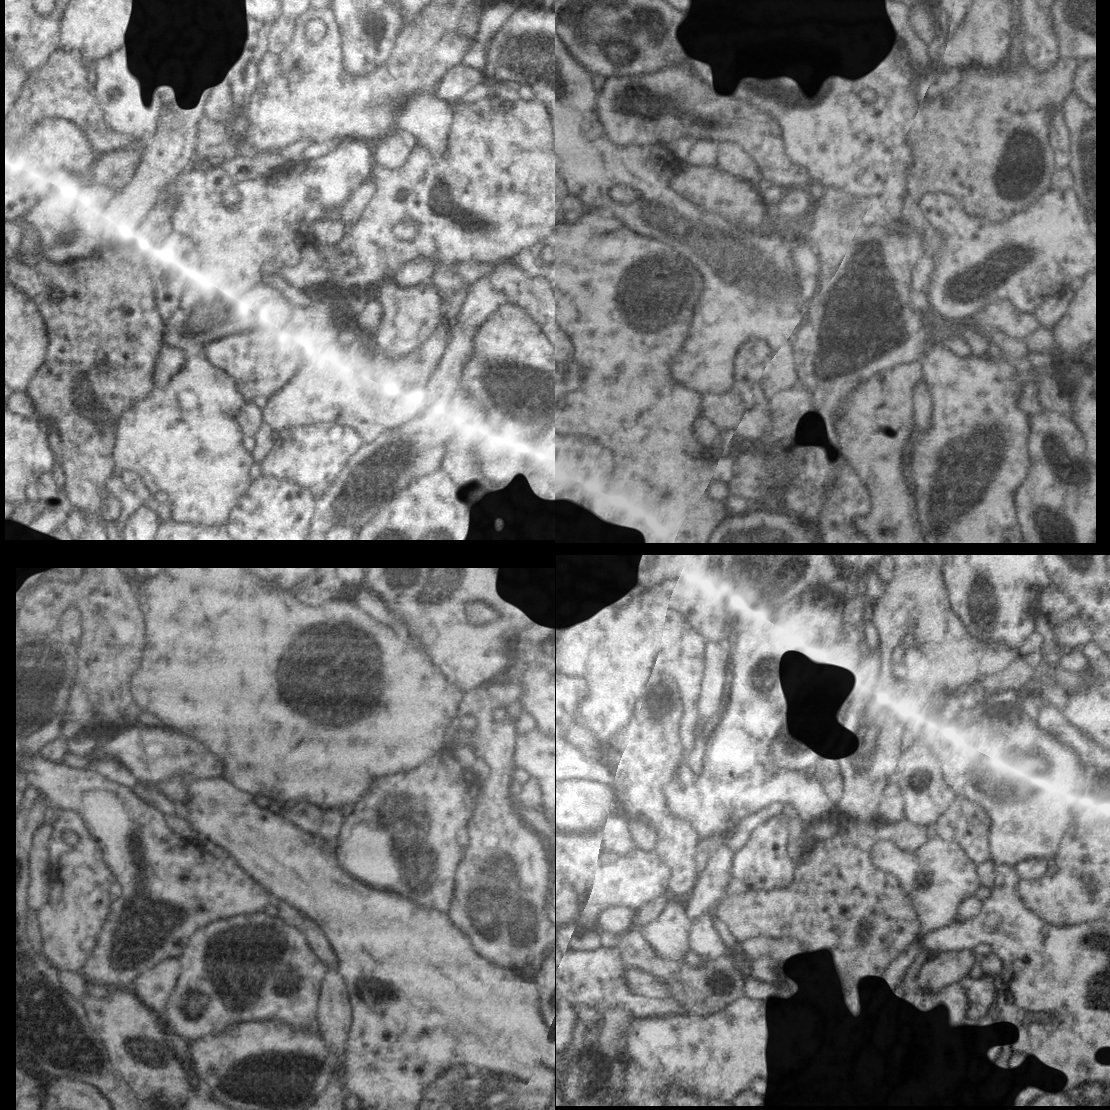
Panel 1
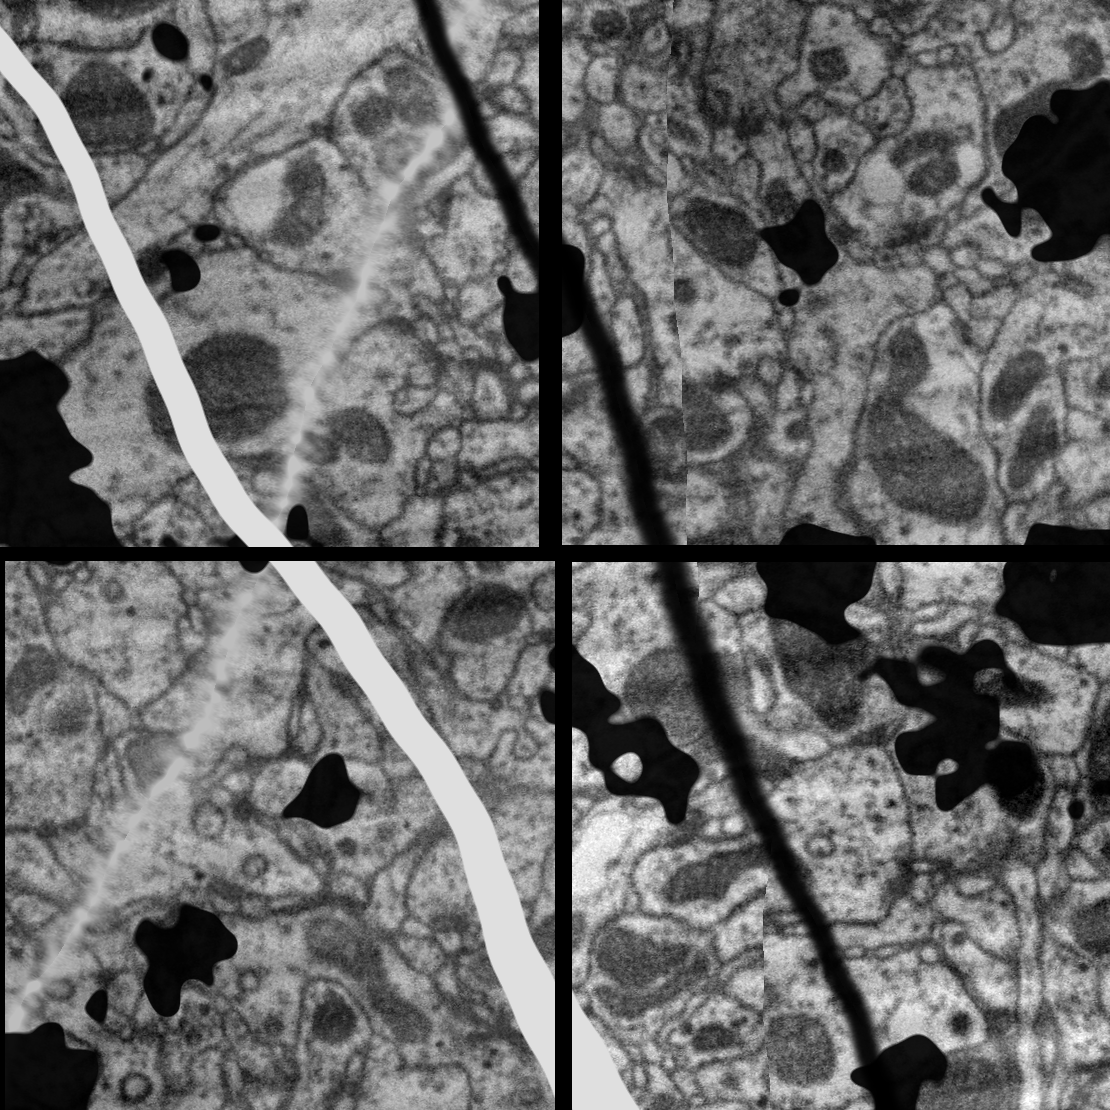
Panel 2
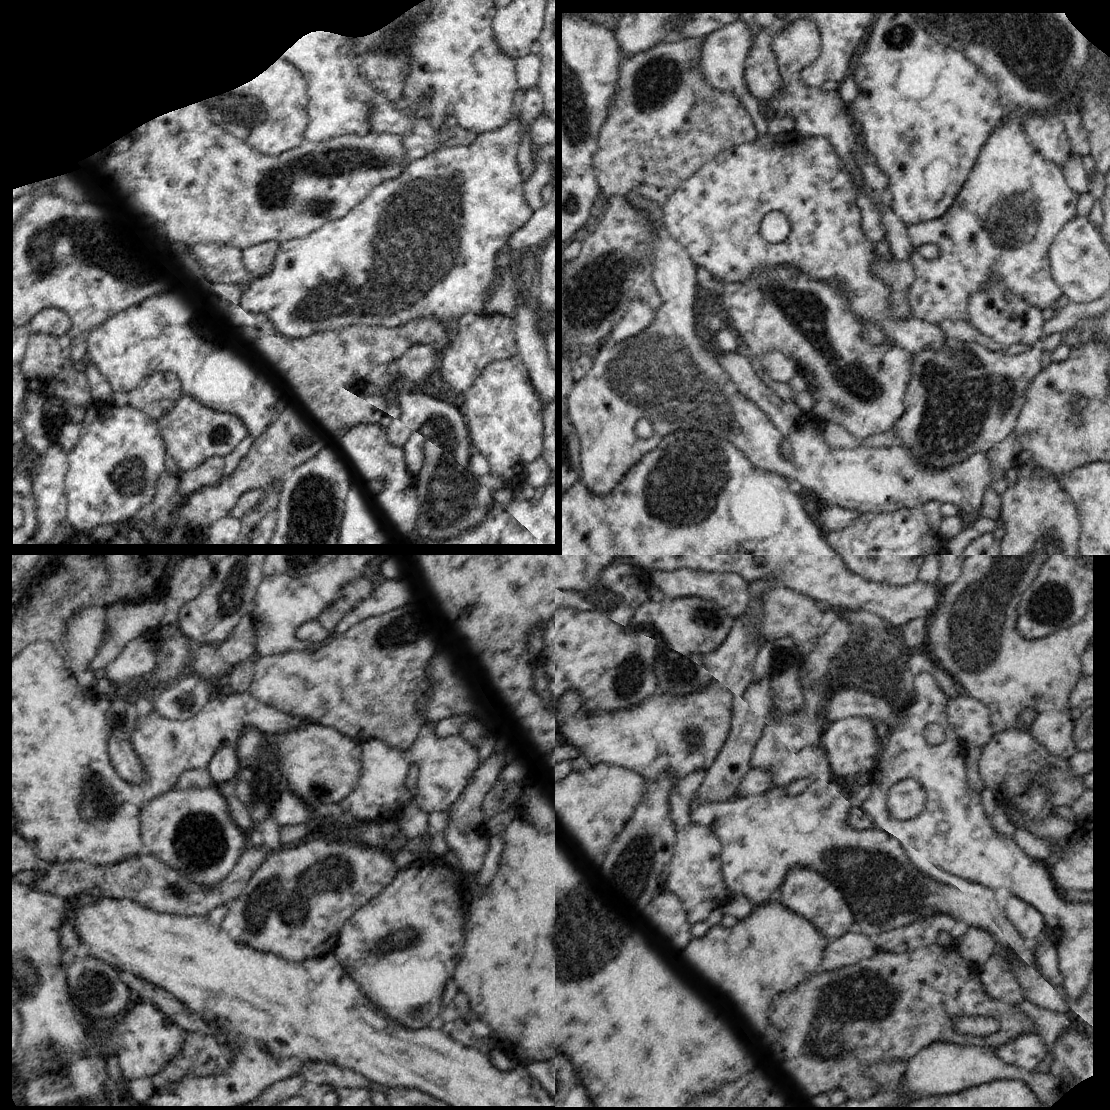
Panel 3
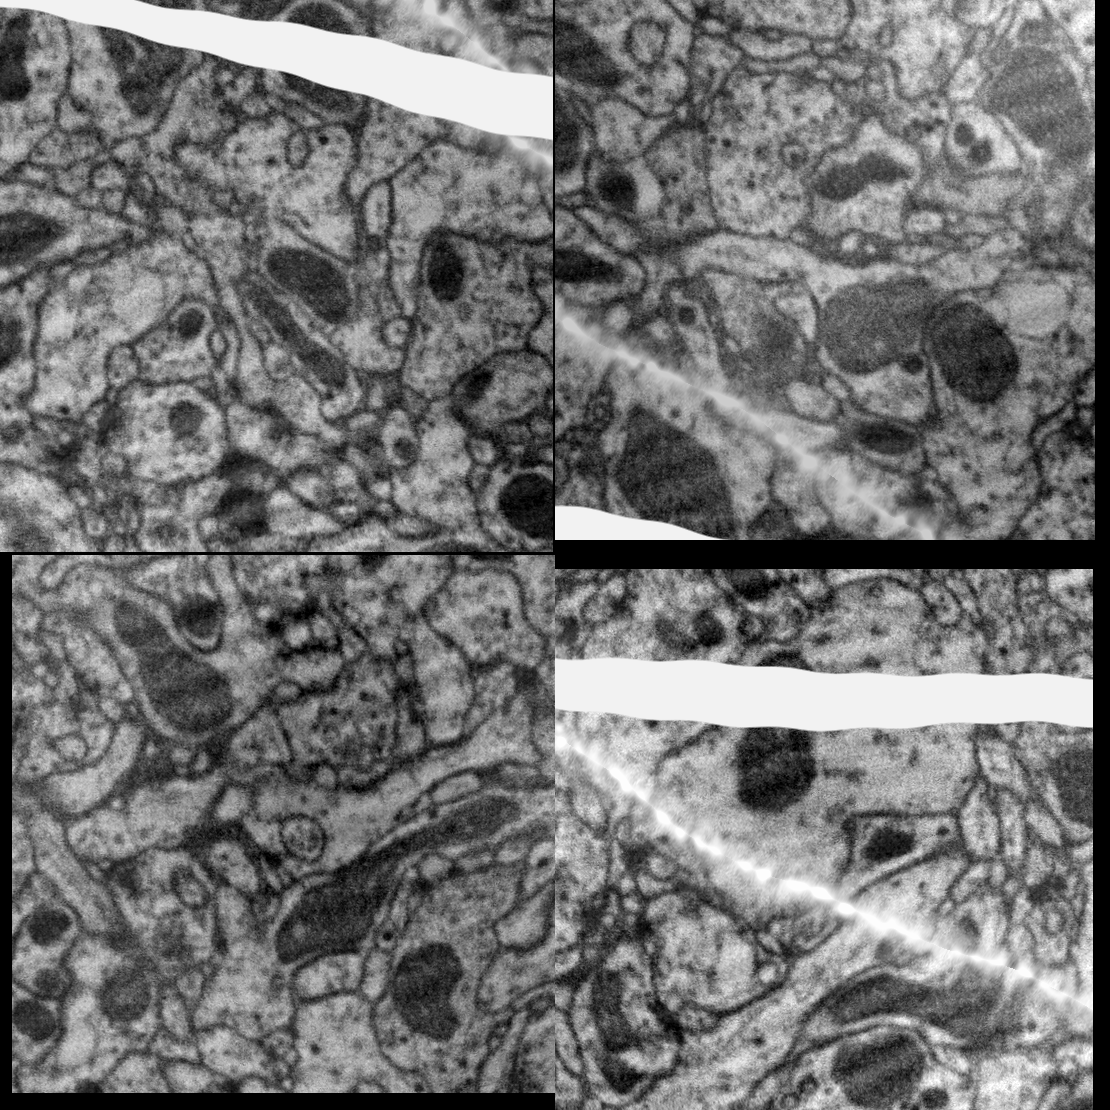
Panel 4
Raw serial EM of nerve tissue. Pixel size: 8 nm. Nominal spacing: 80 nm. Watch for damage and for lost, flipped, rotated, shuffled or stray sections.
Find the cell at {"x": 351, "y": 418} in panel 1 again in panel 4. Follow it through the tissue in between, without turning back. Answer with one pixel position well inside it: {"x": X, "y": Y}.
{"x": 325, "y": 913}

